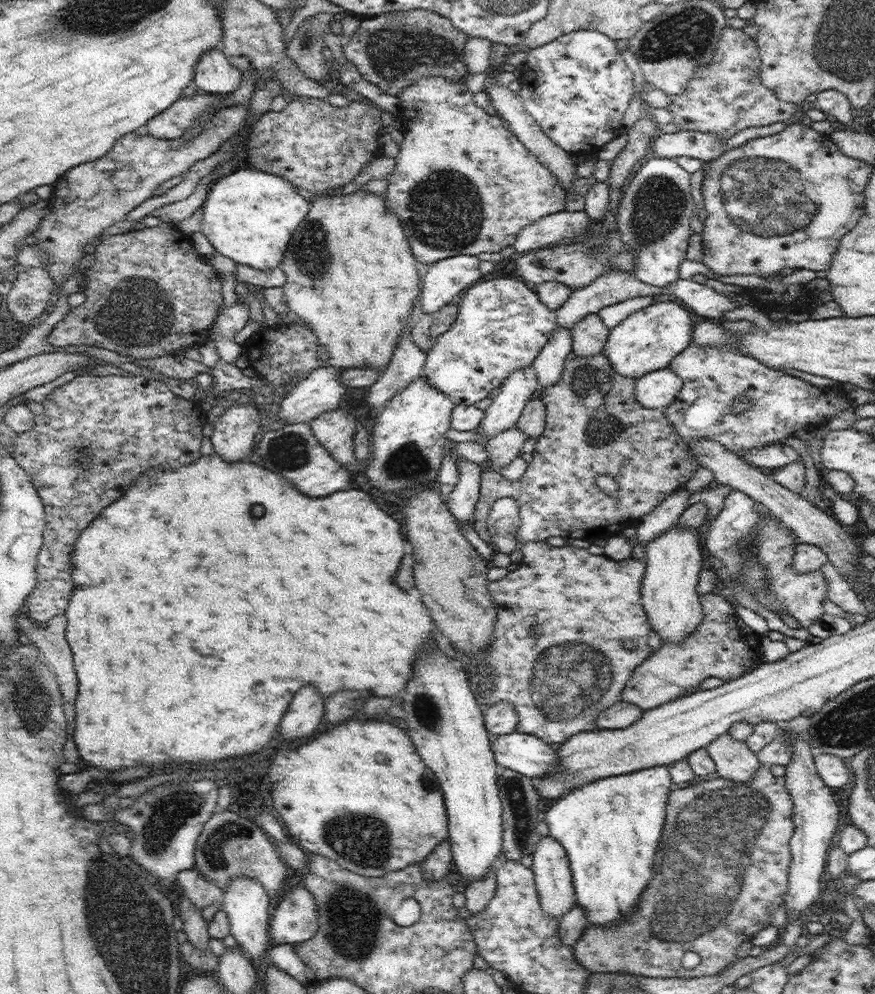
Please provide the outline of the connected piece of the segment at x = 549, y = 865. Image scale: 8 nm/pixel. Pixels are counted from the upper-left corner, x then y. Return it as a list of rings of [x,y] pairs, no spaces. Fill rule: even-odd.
[[[550,835],[543,836],[532,854],[535,885],[543,911],[560,918],[577,902],[568,856],[563,846]]]

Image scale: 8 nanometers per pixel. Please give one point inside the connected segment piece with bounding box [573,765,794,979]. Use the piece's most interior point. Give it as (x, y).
(721, 868)

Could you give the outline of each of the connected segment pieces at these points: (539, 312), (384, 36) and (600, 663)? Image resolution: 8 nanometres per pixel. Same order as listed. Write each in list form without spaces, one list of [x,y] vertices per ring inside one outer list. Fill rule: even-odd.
[[[496,278],[471,285],[462,294],[457,319],[451,327],[437,336],[426,355],[422,378],[434,388],[446,394],[456,405],[473,405],[486,398],[494,388],[498,388],[512,372],[528,368],[550,340],[557,326],[556,311],[546,308],[538,293],[523,282],[512,278]]]
[[[426,9],[392,11],[375,16],[361,17],[357,30],[350,36],[348,46],[343,47],[344,56],[352,61],[360,74],[387,93],[398,96],[406,87],[418,79],[442,77],[458,83],[465,80],[466,70],[463,54],[468,36],[458,30],[450,19]]]
[[[546,541],[523,543],[522,554],[523,558],[516,570],[508,572],[500,580],[489,581],[490,594],[494,597],[498,607],[493,639],[485,650],[485,662],[493,668],[493,678],[495,678],[493,680],[493,689],[490,696],[486,698],[486,701],[490,705],[501,700],[507,700],[510,704],[514,705],[516,715],[518,715],[516,732],[536,736],[545,740],[548,744],[565,743],[574,734],[598,729],[596,716],[605,708],[621,700],[621,692],[624,690],[626,683],[632,678],[633,670],[639,664],[642,664],[647,656],[650,656],[652,649],[648,645],[648,634],[650,634],[651,624],[641,601],[641,584],[646,559],[638,560],[630,557],[621,561],[615,561],[604,554],[591,554],[585,548],[577,548],[568,544],[556,547]],[[624,640],[633,640],[638,647],[634,651],[624,649],[622,646]]]

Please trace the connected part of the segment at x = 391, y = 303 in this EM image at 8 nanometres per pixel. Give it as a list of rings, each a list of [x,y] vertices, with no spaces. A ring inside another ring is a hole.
[[[360,189],[359,191],[342,194],[336,191],[325,196],[318,197],[312,201],[309,213],[302,219],[298,228],[294,231],[292,239],[288,242],[288,249],[285,249],[284,257],[280,268],[286,276],[286,282],[283,286],[283,295],[290,311],[294,312],[300,318],[306,321],[306,325],[316,333],[319,340],[318,356],[323,362],[323,366],[331,366],[332,368],[356,369],[356,368],[372,368],[376,370],[376,374],[382,374],[386,370],[391,356],[395,353],[400,335],[403,333],[404,327],[410,320],[414,304],[421,292],[421,279],[416,270],[416,258],[414,258],[408,240],[404,236],[401,220],[398,215],[388,210],[385,203],[385,195],[382,193],[372,193]]]

